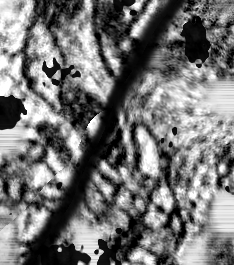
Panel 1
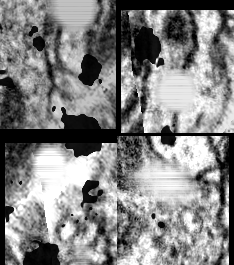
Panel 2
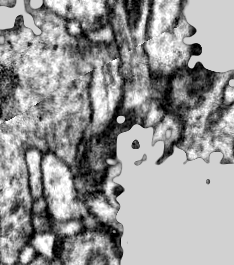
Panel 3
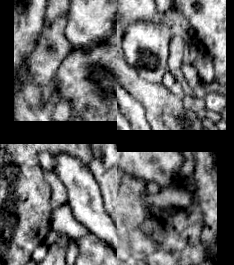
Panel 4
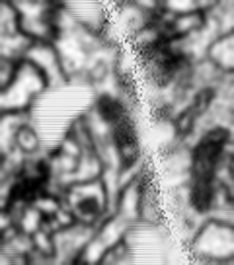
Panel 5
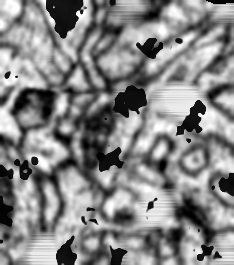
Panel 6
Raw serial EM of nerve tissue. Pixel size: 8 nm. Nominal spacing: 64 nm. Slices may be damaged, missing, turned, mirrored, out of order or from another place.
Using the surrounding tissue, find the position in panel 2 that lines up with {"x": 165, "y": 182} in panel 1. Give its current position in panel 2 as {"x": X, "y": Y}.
{"x": 52, "y": 80}

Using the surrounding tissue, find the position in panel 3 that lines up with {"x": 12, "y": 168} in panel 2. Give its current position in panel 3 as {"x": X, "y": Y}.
{"x": 96, "y": 167}

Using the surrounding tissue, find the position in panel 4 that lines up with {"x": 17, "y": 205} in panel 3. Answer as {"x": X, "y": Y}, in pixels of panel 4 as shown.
{"x": 33, "y": 207}

